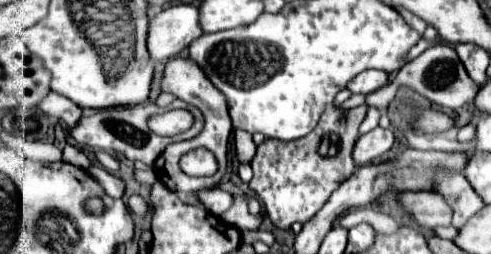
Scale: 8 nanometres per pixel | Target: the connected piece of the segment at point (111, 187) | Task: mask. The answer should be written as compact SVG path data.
M90 166L88 172L96 178L96 182L106 190L108 196L112 198L122 198L124 196L124 182L116 176L112 176L110 172L106 172L104 168L98 168L98 166Z

